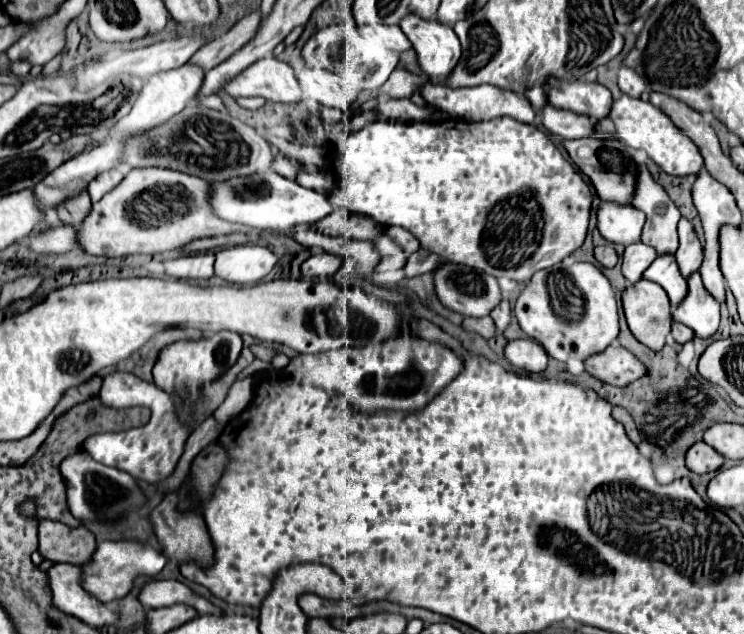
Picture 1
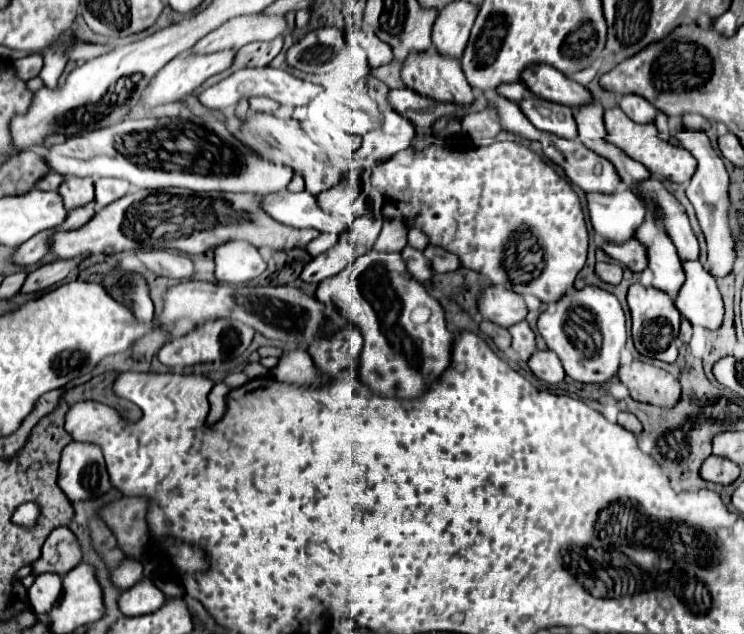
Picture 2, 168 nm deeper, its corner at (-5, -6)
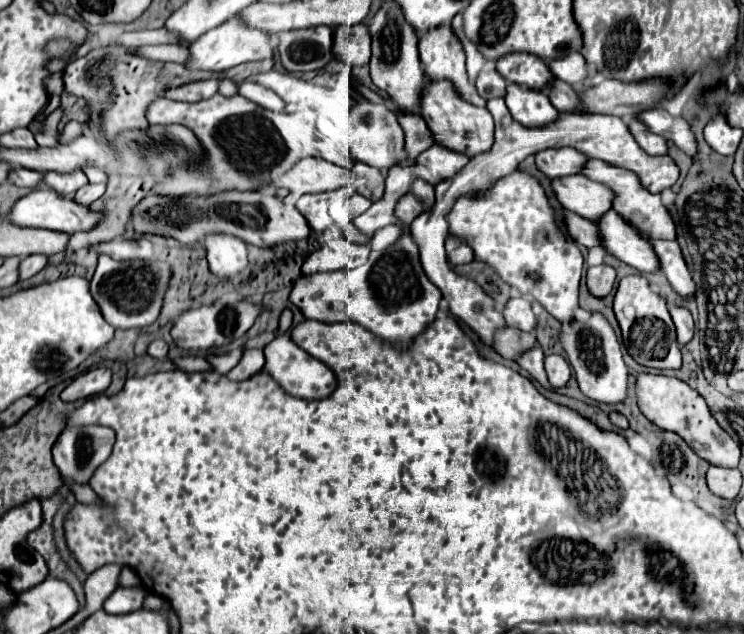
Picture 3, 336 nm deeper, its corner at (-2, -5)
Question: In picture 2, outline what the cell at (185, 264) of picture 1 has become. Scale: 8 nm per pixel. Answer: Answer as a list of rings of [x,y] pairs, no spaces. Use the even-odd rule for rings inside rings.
[[[137,251],[137,257],[147,269],[153,269],[157,275],[175,279],[193,275],[193,261],[183,255],[175,255],[169,251]]]

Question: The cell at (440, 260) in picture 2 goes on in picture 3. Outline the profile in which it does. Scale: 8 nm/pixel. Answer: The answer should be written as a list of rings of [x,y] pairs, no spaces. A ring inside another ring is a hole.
[[[452,236],[446,238],[446,256],[448,256],[448,262],[450,262],[452,266],[474,260],[472,250],[468,250],[466,246],[462,246],[462,242],[456,240],[456,238],[452,238]]]

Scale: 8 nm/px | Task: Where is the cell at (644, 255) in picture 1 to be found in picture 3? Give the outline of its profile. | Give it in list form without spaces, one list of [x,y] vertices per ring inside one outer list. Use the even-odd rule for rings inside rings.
[[[566,212],[566,226],[568,226],[568,232],[570,236],[586,246],[586,248],[602,248],[602,238],[598,234],[598,226],[592,222],[592,220],[586,220],[578,214],[572,214],[572,212]]]

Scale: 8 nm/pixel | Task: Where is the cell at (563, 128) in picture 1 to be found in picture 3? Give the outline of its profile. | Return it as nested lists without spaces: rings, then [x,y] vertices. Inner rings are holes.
[[[508,84],[506,92],[506,106],[514,120],[518,120],[520,124],[536,128],[558,120],[558,110],[554,110],[554,106],[550,104],[548,94],[528,90],[518,84]]]

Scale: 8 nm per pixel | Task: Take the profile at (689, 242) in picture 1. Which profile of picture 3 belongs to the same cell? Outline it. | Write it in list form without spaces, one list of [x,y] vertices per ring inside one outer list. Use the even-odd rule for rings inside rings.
[[[590,160],[586,164],[586,168],[582,170],[584,176],[588,176],[594,182],[602,182],[608,188],[612,188],[616,192],[616,212],[620,216],[624,216],[634,228],[642,230],[646,236],[650,238],[664,238],[664,240],[676,240],[676,224],[674,218],[670,214],[670,210],[662,204],[660,194],[650,194],[640,182],[638,176],[626,168],[618,168],[618,166],[610,166],[602,160]]]

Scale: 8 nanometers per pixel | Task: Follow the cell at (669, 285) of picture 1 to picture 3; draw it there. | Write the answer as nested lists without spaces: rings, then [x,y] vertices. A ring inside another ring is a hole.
[[[616,210],[606,212],[600,218],[598,228],[604,250],[608,254],[638,268],[640,272],[660,272],[658,254],[654,254],[654,246],[650,246],[650,240],[628,220],[624,220]]]

